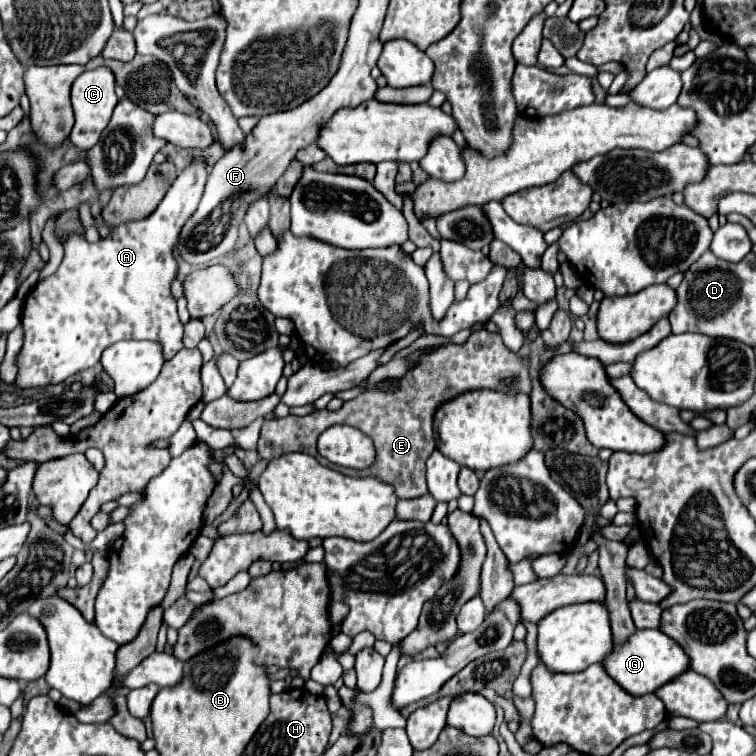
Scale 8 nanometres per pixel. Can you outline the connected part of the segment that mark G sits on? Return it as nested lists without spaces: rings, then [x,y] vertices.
[[[639,630],[623,646],[617,646],[613,650],[613,656],[609,656],[609,660],[603,660],[603,666],[607,668],[609,676],[631,696],[645,696],[685,674],[691,668],[691,662],[683,648],[661,630]]]

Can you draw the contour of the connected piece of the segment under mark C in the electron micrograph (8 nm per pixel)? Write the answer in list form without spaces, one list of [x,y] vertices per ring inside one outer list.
[[[99,66],[95,70],[87,70],[83,72],[71,88],[71,104],[75,110],[75,126],[71,130],[71,144],[83,152],[87,152],[89,148],[93,148],[99,142],[101,132],[105,130],[105,126],[109,124],[109,118],[113,114],[113,108],[117,106],[117,94],[115,94],[115,76],[111,72],[111,68],[107,66]]]

